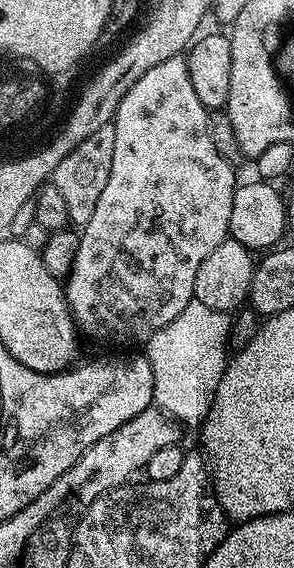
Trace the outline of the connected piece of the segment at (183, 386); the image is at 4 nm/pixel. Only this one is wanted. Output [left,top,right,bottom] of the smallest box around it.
[147,299,231,425]

